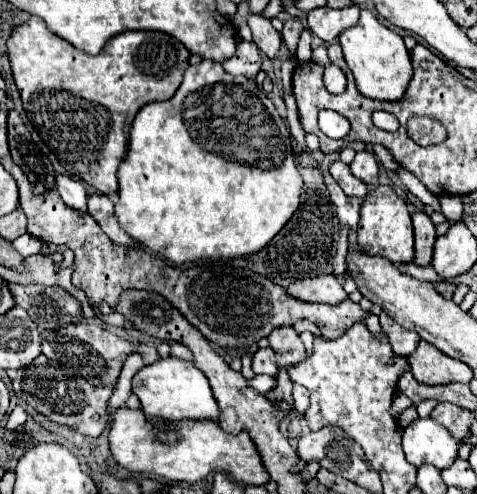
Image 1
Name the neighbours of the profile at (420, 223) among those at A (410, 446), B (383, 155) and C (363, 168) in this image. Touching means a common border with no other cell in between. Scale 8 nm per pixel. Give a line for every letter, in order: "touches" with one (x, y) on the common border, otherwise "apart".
A: apart
B: apart
C: apart

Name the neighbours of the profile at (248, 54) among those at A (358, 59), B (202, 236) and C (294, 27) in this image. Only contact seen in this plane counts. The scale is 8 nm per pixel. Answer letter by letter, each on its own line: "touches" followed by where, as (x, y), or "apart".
A: apart
B: touches (234, 75)
C: apart

